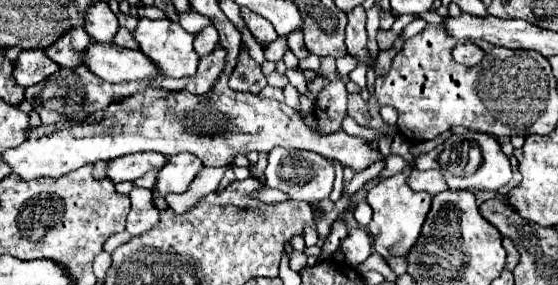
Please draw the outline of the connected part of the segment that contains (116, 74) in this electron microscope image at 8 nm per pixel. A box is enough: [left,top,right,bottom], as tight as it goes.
[85,43,161,81]

